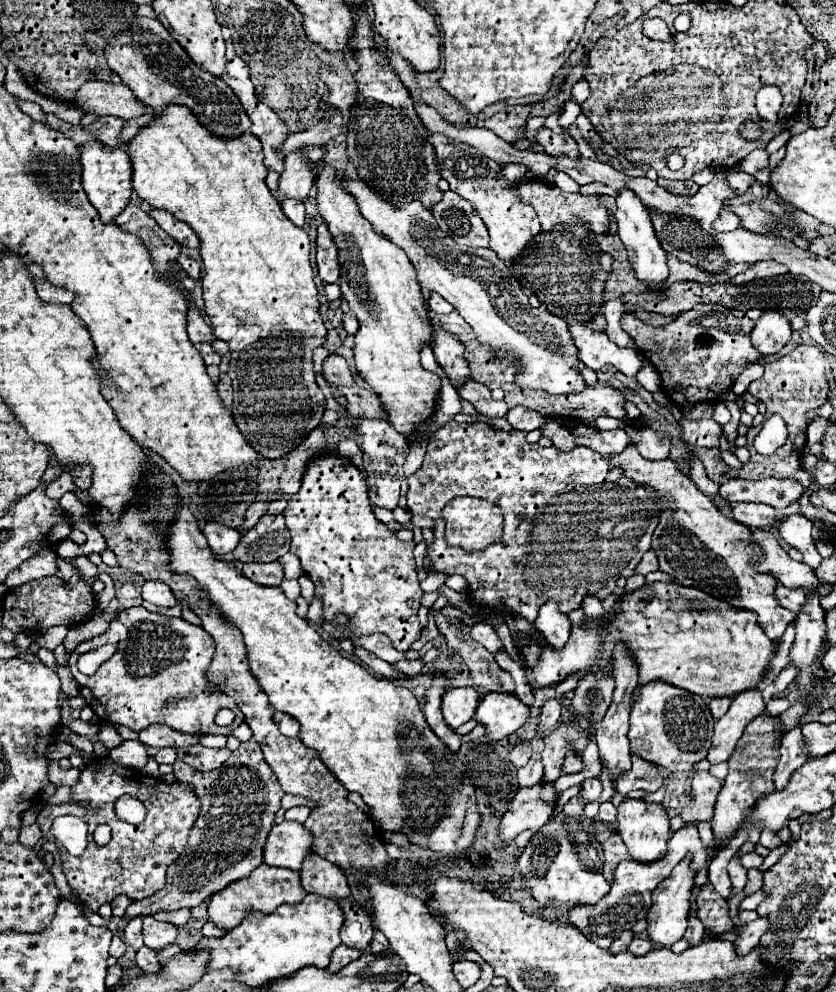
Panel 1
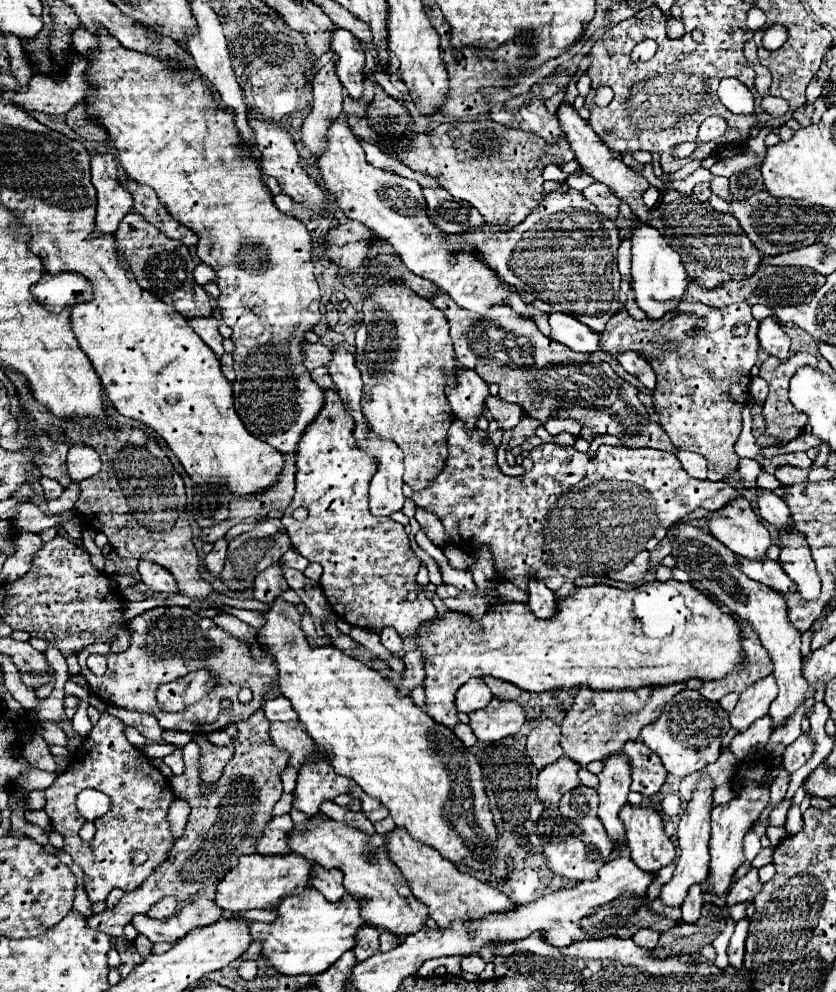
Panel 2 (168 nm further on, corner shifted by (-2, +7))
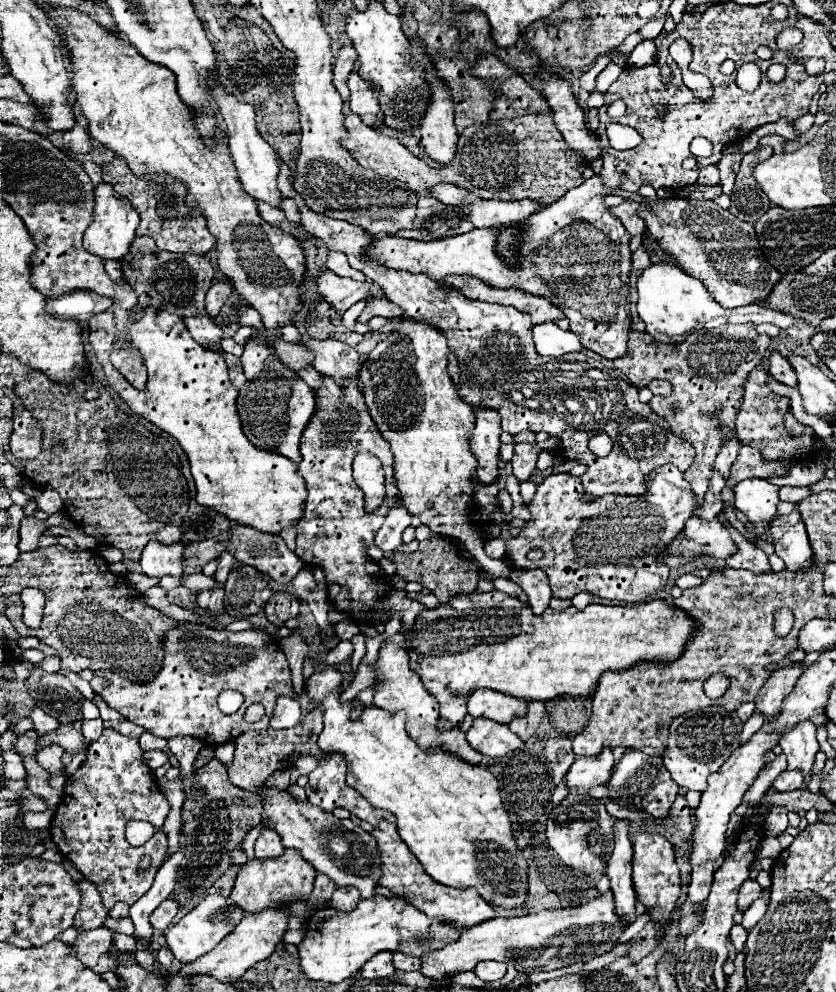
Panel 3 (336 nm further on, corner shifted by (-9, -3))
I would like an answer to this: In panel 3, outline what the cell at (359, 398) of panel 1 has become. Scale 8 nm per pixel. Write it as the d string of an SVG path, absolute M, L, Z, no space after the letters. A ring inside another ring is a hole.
M313 366L303 368L303 370L299 370L297 374L299 374L299 378L301 378L305 384L309 384L311 388L319 388L319 384L323 382L323 374L319 374Z

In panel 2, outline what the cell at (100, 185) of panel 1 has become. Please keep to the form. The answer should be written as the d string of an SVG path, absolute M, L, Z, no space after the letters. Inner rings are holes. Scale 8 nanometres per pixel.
M114 154L92 156L92 184L96 188L96 226L92 236L114 234L122 218L132 210L132 196L120 186Z

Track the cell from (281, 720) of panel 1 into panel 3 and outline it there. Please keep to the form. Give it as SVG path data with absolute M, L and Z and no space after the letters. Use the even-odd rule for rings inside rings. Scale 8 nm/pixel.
M281 696L275 704L275 712L271 716L271 728L275 730L283 730L289 726L297 726L301 722L301 708L299 702L289 698L289 696Z

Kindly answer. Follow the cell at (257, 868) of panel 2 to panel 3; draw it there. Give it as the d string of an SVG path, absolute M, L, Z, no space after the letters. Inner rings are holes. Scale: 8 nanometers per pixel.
M285 850L279 858L269 860L255 858L239 868L231 892L231 902L235 906L241 906L245 914L255 914L267 908L281 908L297 900L307 900L313 890L315 876L317 876L315 868L297 850Z

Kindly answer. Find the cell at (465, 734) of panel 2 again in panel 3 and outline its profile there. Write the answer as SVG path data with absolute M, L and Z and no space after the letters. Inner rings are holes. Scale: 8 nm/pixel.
M393 642L383 644L383 648L379 650L379 660L377 660L377 692L375 692L375 700L373 704L379 708L385 708L389 712L399 712L405 710L407 714L407 732L409 736L419 742L419 746L427 748L427 746L443 746L445 750L457 754L459 758L471 762L471 764L479 764L483 754L479 754L477 750L473 750L469 746L469 742L465 740L465 732L461 732L459 728L447 730L447 732L437 732L435 724L437 724L437 698L431 696L427 692L427 688L423 686L423 682L419 680L419 676L415 676L415 670L411 670L409 666L409 658L407 652L403 648L399 648Z

